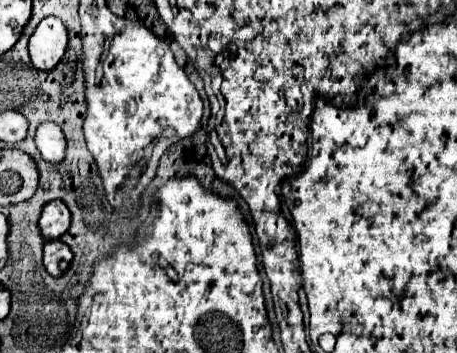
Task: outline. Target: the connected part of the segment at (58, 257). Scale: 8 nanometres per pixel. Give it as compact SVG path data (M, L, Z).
M48 241L44 245L44 265L52 277L60 277L72 263L72 251L62 241Z

